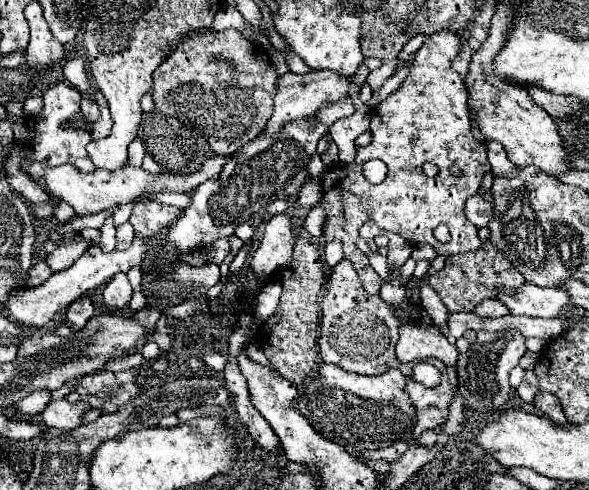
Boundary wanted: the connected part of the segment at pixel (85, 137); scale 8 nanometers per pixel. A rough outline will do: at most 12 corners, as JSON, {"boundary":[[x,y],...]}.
{"boundary":[[55,84],[43,112],[27,124],[29,160],[95,170],[91,134],[61,124],[79,110],[81,92]]}

